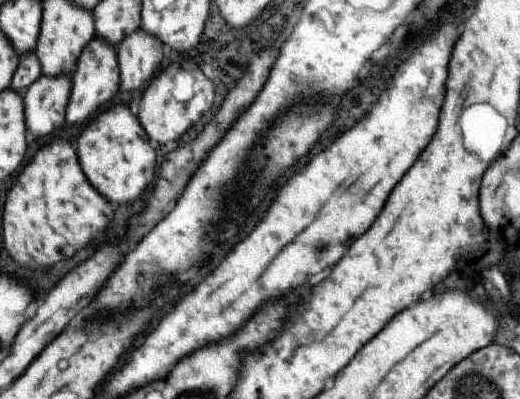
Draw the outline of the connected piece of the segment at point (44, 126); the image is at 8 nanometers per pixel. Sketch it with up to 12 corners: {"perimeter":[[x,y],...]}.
{"perimeter":[[40,74],[22,95],[24,126],[44,138],[64,122],[71,76]]}

